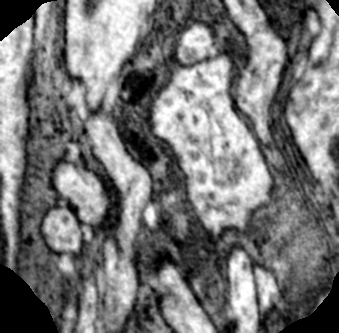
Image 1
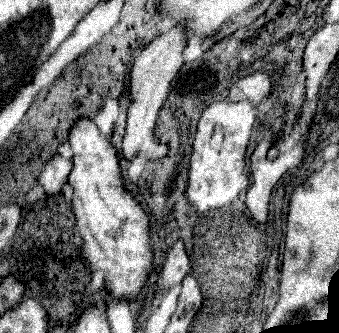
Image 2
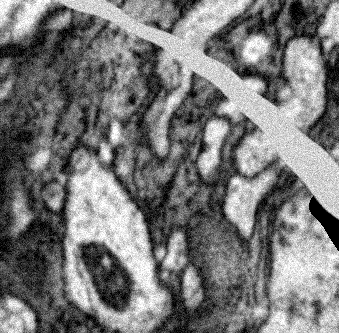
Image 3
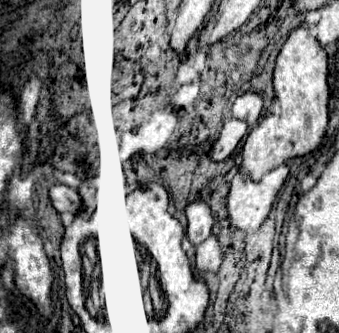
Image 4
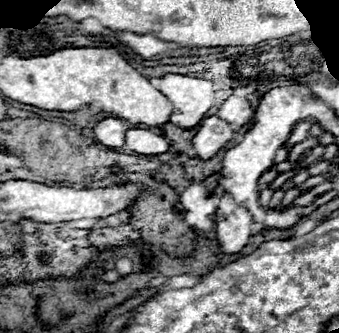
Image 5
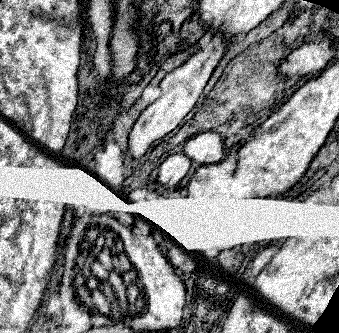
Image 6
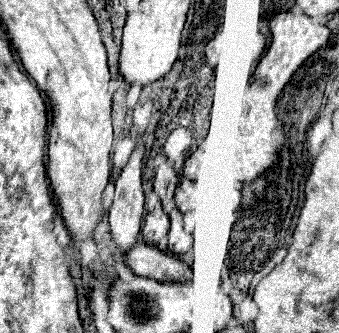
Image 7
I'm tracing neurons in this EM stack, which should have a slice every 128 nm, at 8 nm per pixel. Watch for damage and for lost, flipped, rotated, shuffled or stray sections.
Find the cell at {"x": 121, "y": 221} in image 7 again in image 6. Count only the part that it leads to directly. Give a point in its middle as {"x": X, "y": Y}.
{"x": 183, "y": 87}

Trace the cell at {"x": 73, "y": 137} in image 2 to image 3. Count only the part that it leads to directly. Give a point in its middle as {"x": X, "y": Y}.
{"x": 99, "y": 215}

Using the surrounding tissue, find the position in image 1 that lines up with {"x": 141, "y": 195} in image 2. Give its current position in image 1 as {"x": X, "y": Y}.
{"x": 164, "y": 207}

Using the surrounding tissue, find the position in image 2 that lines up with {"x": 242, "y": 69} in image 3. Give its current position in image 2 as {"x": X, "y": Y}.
{"x": 236, "y": 77}

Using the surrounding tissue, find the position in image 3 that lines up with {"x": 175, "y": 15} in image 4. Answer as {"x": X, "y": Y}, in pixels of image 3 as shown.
{"x": 161, "y": 12}

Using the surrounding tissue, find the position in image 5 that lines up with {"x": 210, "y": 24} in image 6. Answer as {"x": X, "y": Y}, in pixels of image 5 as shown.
{"x": 30, "y": 216}

